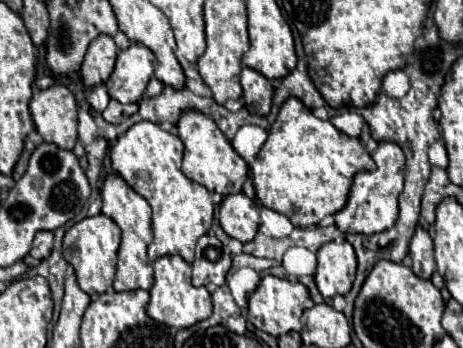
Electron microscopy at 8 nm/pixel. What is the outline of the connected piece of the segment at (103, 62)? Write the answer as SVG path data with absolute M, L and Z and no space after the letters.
M99 36L89 44L81 66L81 80L85 88L97 88L97 84L105 84L113 72L117 60L117 48L111 36Z

